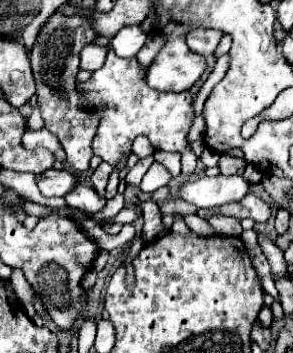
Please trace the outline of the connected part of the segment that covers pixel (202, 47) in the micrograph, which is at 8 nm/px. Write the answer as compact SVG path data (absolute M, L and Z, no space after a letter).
M204 28L192 30L187 34L186 42L190 50L203 55L207 62L207 68L204 73L201 74L199 82L205 82L213 69L213 66L217 61L214 52L223 35L224 34L219 30Z

